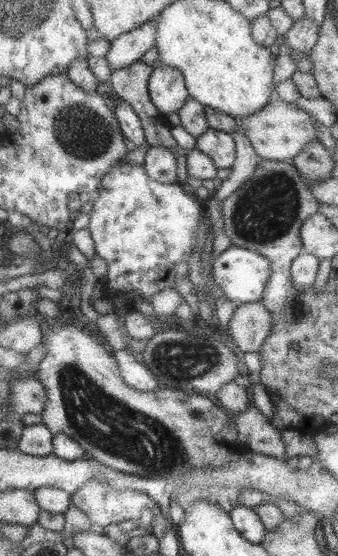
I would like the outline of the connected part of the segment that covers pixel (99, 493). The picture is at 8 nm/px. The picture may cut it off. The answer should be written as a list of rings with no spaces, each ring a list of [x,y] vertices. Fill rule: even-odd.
[[[89,481],[71,497],[73,505],[83,510],[91,518],[92,523],[97,523],[103,527],[131,519],[131,521],[137,521],[139,529],[152,531],[151,521],[157,513],[161,513],[159,504],[145,493],[139,491],[113,491],[108,483],[100,483],[100,481]]]

